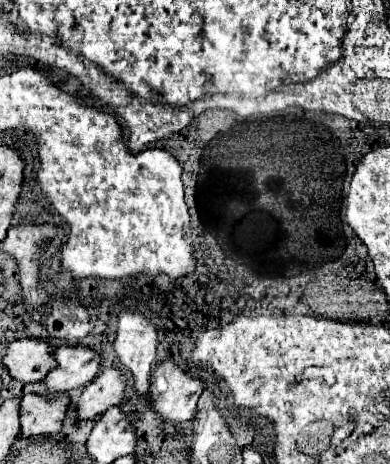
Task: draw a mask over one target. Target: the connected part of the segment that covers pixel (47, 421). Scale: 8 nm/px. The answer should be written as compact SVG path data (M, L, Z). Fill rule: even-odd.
M28 393L22 397L22 433L20 437L36 435L54 435L62 429L66 413L70 411L72 399L60 397L42 397L38 393Z

